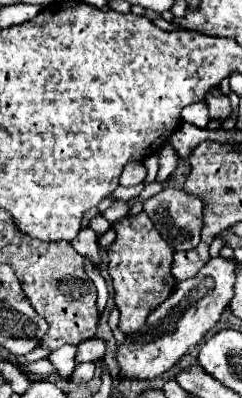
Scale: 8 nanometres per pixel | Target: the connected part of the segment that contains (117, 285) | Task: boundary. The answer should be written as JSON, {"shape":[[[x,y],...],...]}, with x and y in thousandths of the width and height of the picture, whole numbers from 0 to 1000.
{"shape":[[[595,530],[488,550],[479,560],[463,560],[463,575],[479,580],[479,601],[446,621],[446,686],[471,716],[471,761],[496,781],[488,827],[521,842],[587,827],[612,786],[661,771],[727,721],[727,701],[702,681],[727,631],[711,631],[694,606],[661,595],[661,585],[628,565],[628,550],[595,540]]]}

